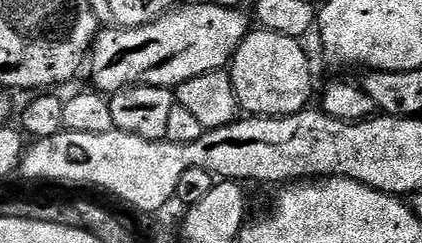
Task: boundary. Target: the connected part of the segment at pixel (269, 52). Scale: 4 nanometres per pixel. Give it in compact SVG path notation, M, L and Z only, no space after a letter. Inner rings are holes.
M264 28L247 33L228 66L236 87L236 99L247 114L287 117L302 112L311 104L310 92L314 89L314 81L310 78L310 61L302 50L302 44L299 38L270 33Z

